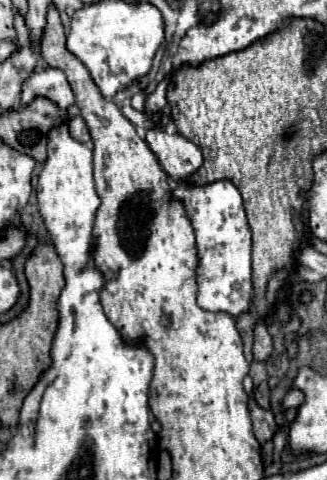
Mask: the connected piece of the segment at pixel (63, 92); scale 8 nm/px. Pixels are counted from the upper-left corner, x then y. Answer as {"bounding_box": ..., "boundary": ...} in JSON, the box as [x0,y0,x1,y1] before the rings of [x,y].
{"bounding_box":[21,67,75,107],"boundary":[[[47,67],[43,71],[35,71],[21,87],[21,105],[29,105],[36,97],[47,97],[59,107],[71,107],[75,103],[73,91],[67,83],[67,77],[61,69]]]}

